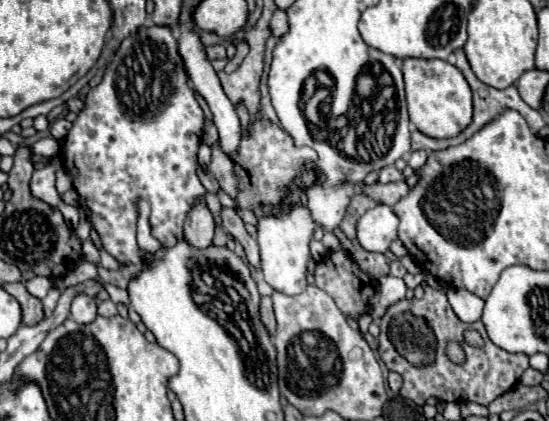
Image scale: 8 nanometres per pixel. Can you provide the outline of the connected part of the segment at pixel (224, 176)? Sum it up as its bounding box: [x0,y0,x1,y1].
[208,143,236,199]

